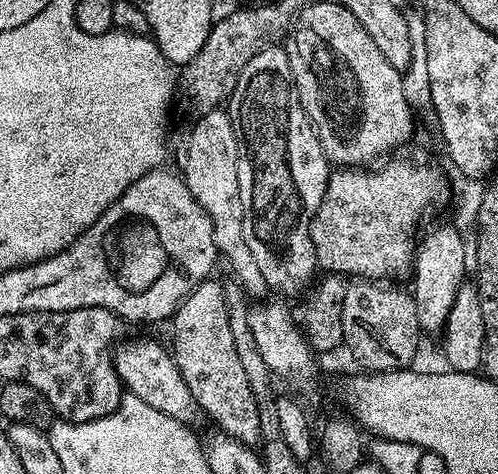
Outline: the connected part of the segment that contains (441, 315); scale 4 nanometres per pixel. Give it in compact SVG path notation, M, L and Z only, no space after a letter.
M453 223L438 225L435 229L428 230L423 237L421 234L414 251L412 266L412 278L414 277L412 292L418 312L419 330L426 332L427 329L434 335L441 334L446 328L448 311L452 311L452 303L456 299L458 288L464 284L466 276L463 244Z

